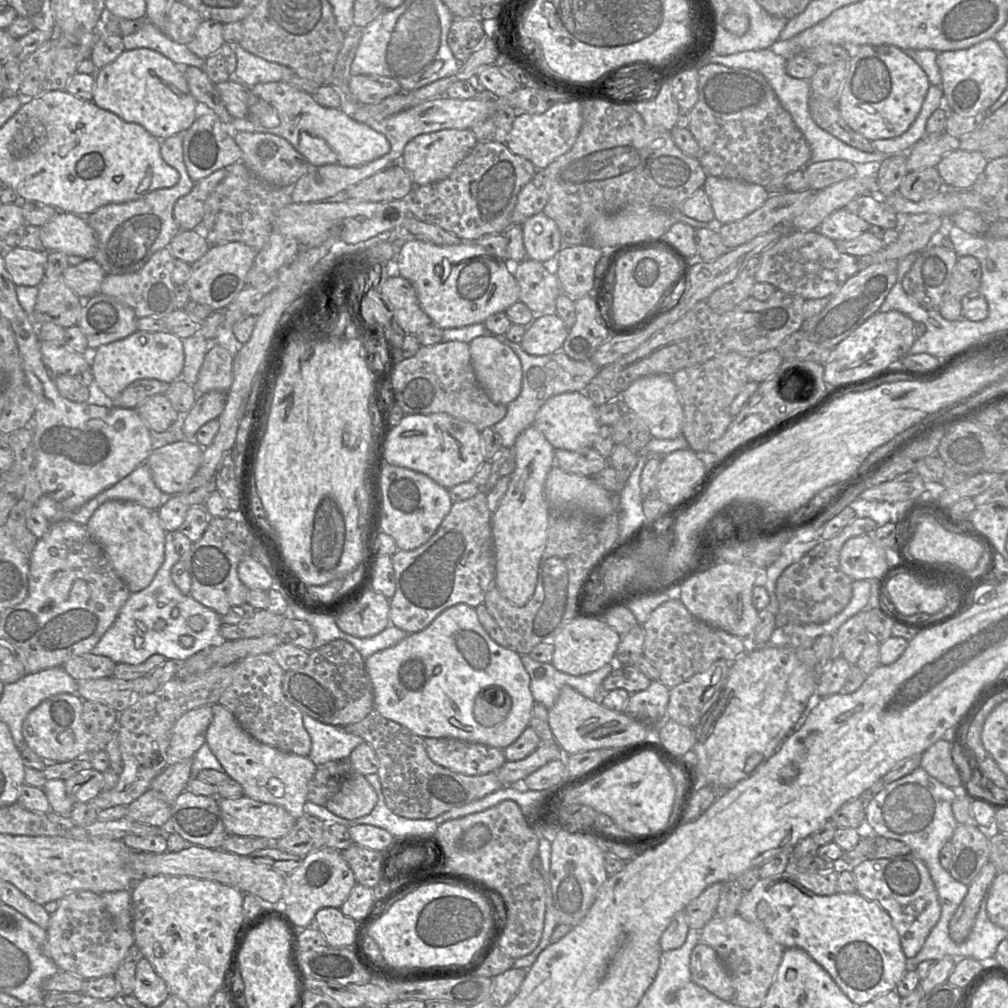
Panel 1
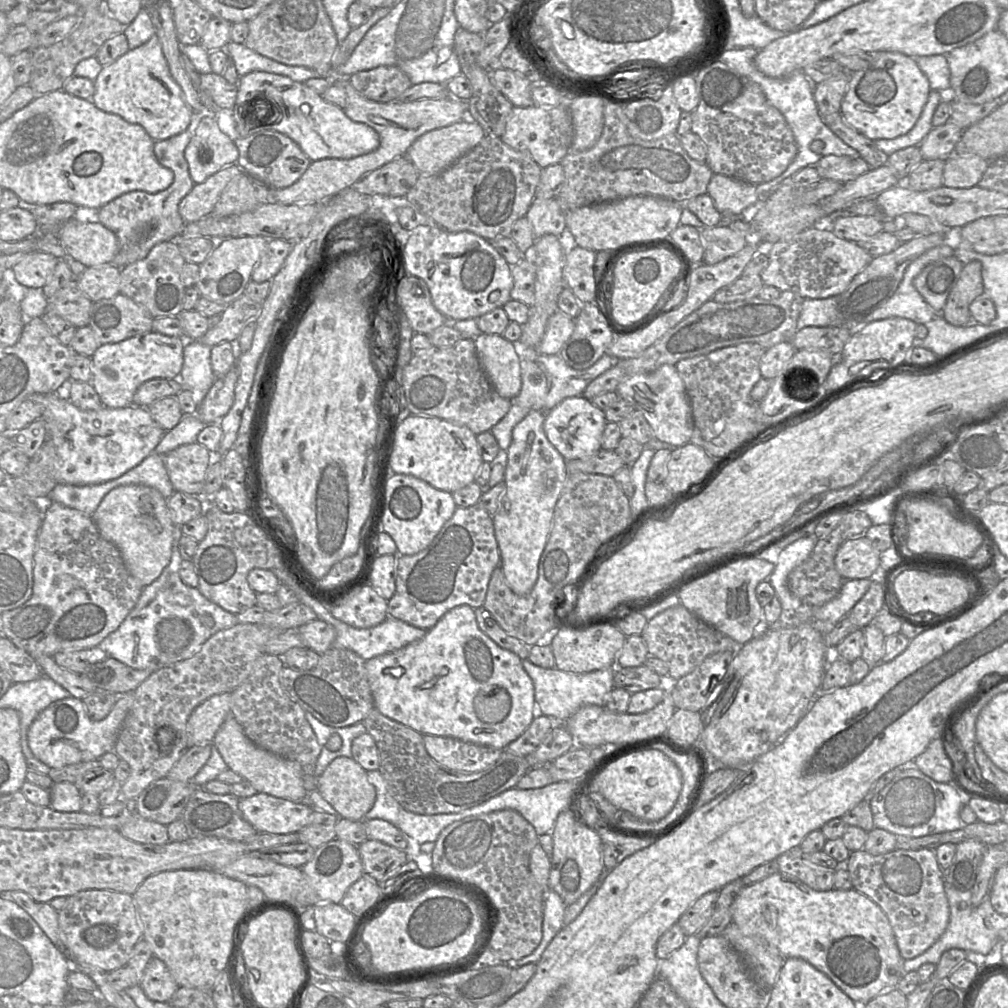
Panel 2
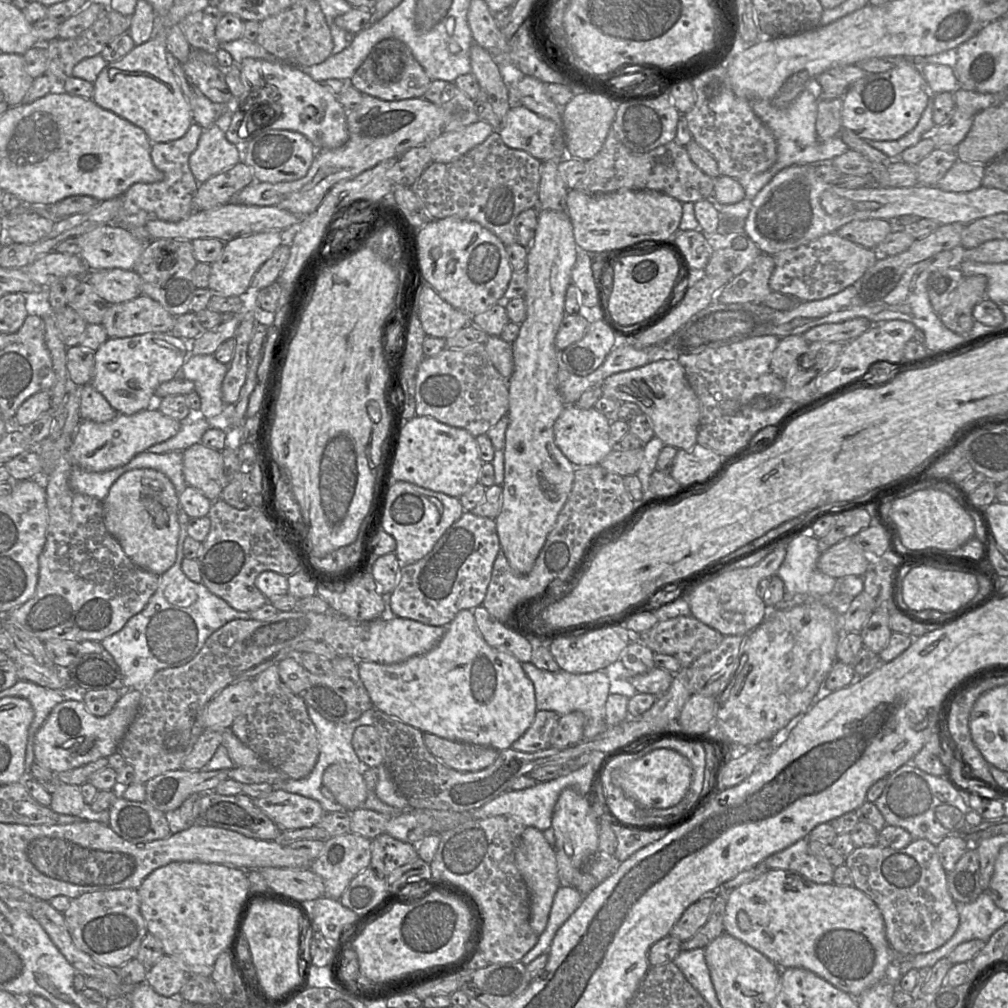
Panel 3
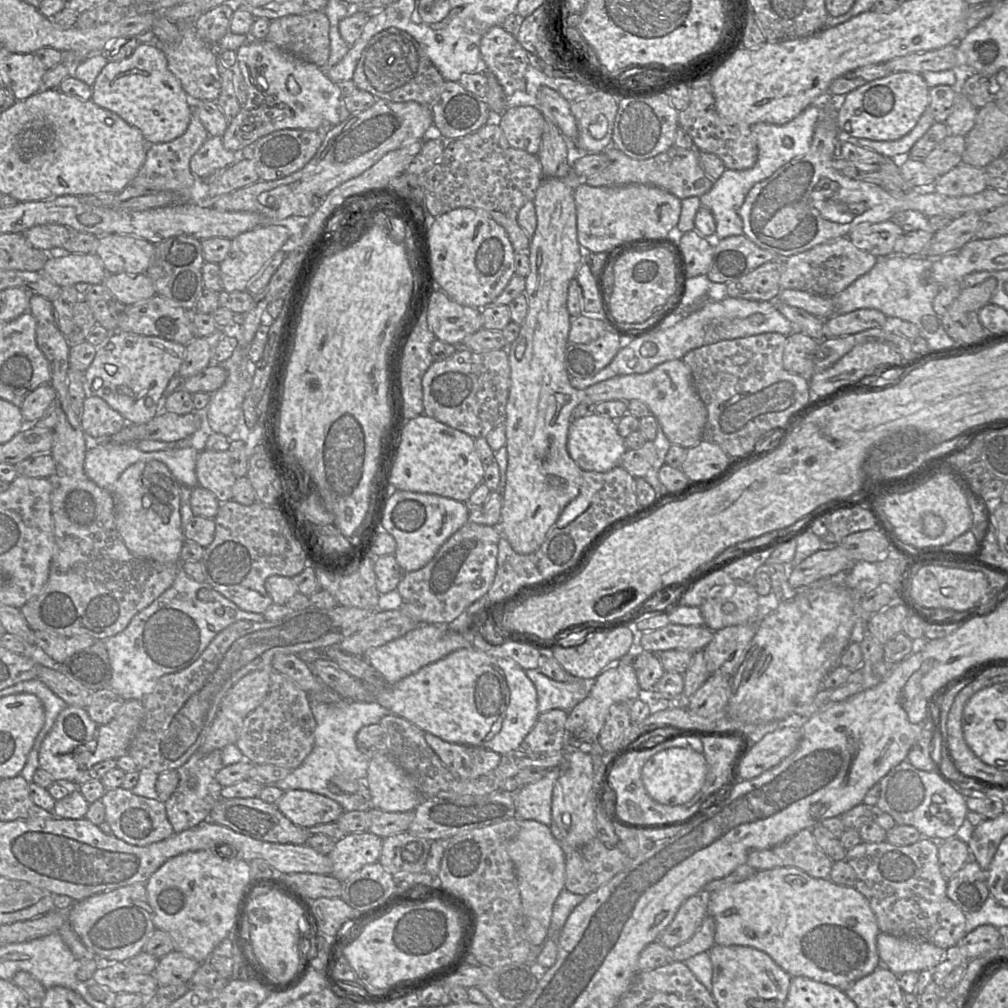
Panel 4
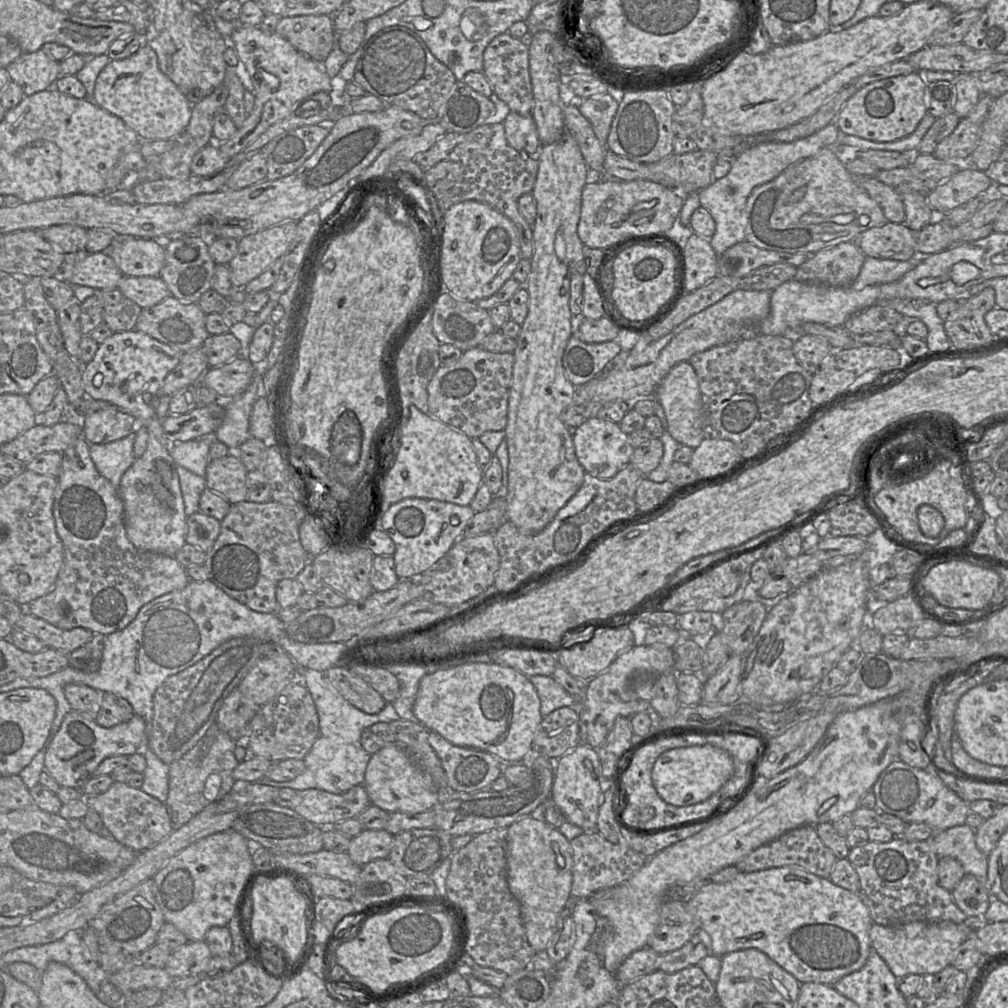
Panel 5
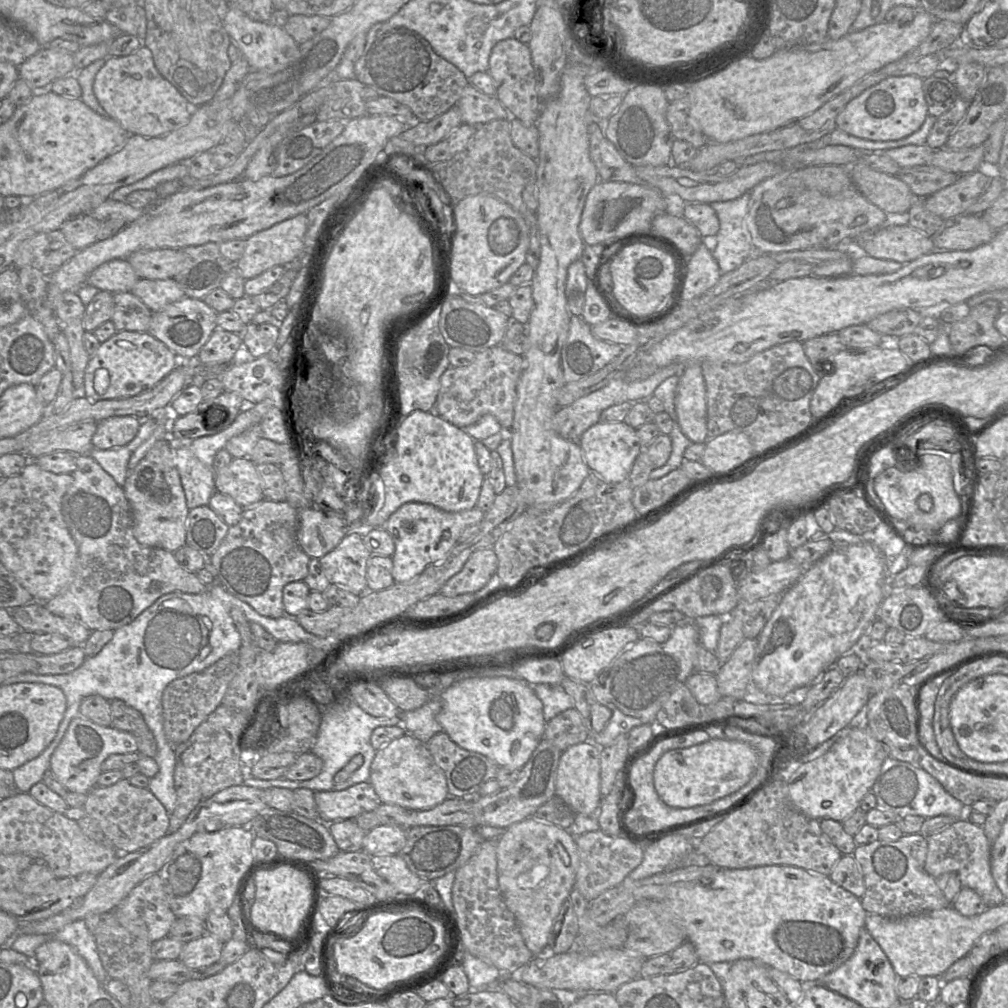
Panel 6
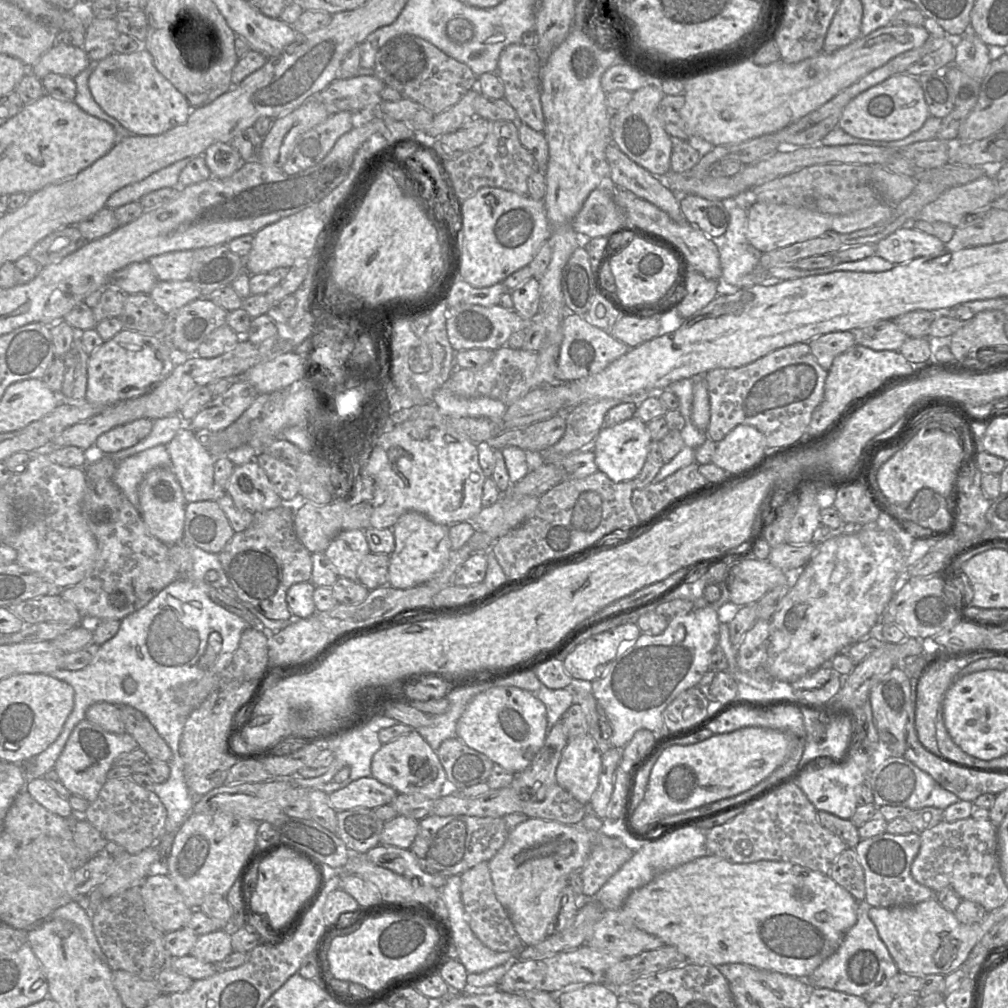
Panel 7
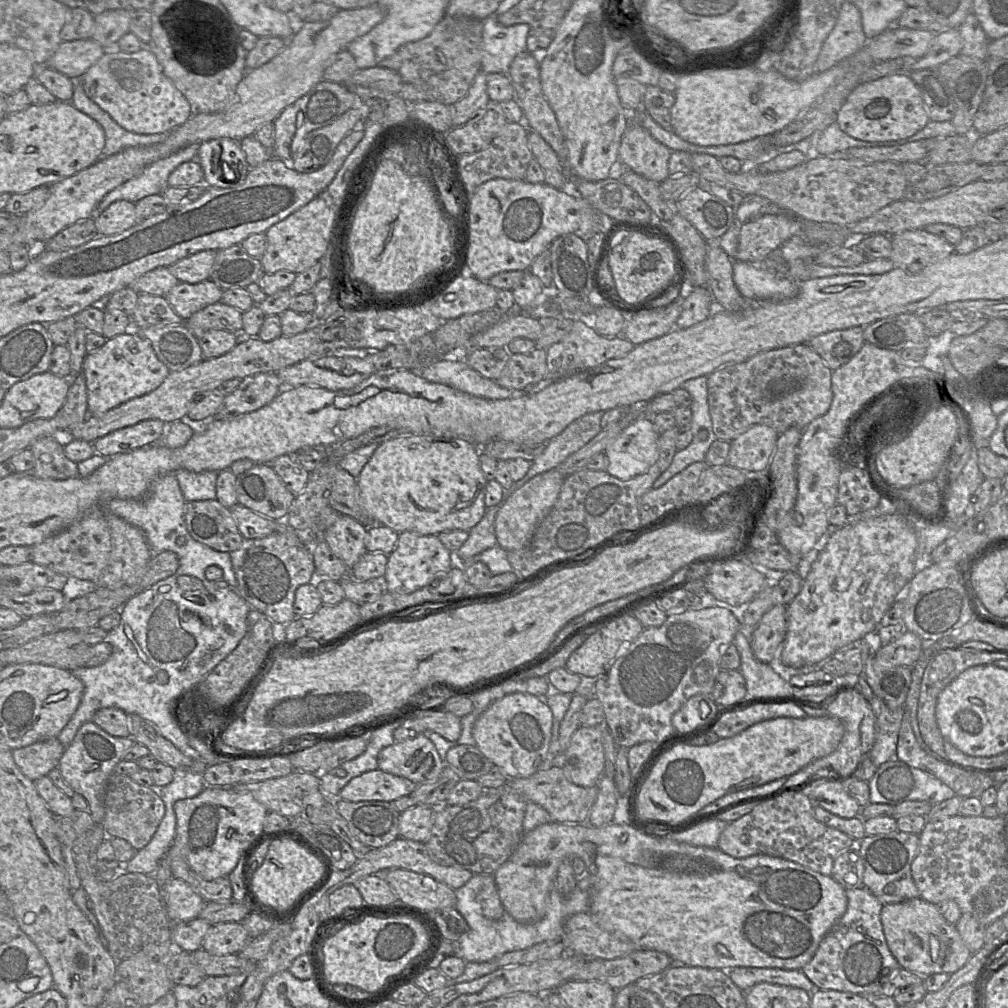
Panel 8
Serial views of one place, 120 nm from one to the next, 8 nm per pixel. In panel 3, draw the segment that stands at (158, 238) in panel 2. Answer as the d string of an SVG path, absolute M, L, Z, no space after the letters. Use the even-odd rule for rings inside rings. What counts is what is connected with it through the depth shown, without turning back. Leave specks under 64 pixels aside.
M193 122L187 133L174 141L154 143L151 146L151 158L157 169L164 173L164 178L155 183L135 183L122 196L122 206L114 219L118 225L133 236L148 243L151 241L146 225L150 221L162 220L178 222L187 218L193 211L193 198L199 183L195 179L189 166L189 157L195 151L199 138L204 129Z

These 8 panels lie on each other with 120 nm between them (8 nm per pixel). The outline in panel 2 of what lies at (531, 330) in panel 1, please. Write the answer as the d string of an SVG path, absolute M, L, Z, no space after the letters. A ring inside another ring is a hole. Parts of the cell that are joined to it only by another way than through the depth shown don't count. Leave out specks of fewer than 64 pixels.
M556 310L548 319L544 336L537 346L540 354L559 354L564 343L575 329L575 320L560 310Z

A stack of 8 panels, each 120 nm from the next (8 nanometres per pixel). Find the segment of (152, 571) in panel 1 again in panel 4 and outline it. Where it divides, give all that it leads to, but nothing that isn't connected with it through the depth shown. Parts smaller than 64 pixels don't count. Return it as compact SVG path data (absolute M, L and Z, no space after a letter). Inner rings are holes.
M161 461L136 462L117 479L113 497L115 500L115 524L127 549L136 557L151 559L163 564L179 564L184 543L184 531L180 511L181 484Z

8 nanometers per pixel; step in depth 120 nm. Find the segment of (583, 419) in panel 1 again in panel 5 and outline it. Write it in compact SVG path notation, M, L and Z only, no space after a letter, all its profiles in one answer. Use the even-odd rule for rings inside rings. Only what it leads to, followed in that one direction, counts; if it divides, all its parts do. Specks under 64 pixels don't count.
M590 417L580 426L572 429L576 457L585 470L598 479L613 478L626 464L635 448L629 442L629 435L623 432L619 423L599 417Z

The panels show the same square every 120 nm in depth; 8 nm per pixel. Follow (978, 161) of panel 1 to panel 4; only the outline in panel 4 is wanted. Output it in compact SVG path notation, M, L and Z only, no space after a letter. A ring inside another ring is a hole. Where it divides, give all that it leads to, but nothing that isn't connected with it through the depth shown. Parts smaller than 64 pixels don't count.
M960 163L938 178L933 191L950 197L961 197L980 193L987 187L984 168Z

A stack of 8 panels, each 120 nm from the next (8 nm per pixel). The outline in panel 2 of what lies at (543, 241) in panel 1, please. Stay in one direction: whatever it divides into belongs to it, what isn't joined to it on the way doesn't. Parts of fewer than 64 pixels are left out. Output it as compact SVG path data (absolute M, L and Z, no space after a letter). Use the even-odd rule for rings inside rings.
M535 197L525 216L532 225L534 242L545 234L560 236L566 229L565 212L556 198Z

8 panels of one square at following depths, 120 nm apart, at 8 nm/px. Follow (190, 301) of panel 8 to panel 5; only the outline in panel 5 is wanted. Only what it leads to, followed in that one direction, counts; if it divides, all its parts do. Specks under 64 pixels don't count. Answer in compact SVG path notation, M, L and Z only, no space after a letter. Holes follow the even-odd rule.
M123 276L117 289L142 309L153 307L171 295L167 284L159 276Z

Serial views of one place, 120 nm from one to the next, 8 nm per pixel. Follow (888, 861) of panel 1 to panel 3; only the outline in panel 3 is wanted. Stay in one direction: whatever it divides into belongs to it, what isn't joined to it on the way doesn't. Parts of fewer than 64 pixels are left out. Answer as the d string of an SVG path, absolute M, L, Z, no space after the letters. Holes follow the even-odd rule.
M913 839L906 847L862 846L846 857L853 886L865 893L879 908L885 923L886 938L894 952L901 956L916 956L943 946L959 926L959 913L947 887L947 872L943 868L937 848L927 839Z

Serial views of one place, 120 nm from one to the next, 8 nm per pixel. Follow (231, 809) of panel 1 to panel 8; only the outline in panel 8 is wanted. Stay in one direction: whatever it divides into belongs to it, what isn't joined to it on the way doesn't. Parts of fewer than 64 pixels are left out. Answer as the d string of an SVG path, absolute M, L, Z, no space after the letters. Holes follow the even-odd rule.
M376 769L352 778L343 787L338 798L350 802L391 802L408 796L417 786L409 779Z

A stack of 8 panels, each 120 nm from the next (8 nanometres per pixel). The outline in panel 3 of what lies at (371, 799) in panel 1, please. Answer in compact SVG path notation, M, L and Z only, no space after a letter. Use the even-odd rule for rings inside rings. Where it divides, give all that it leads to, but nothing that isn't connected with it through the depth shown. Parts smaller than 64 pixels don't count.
M332 764L322 776L322 784L335 797L335 801L347 812L362 808L367 797L363 775L347 765Z

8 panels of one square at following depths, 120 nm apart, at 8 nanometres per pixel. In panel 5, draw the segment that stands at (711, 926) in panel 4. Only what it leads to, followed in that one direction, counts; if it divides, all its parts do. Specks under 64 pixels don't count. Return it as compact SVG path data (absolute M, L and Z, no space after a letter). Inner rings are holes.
M698 930L680 949L659 955L656 970L676 973L687 967L695 966L709 954L711 954L711 939L705 931Z

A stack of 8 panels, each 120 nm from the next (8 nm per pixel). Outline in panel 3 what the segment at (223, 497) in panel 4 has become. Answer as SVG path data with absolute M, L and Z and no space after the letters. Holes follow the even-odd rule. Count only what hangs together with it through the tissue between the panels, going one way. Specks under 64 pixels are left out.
M202 443L185 449L183 475L188 486L196 488L211 501L218 500L225 487L221 451Z

